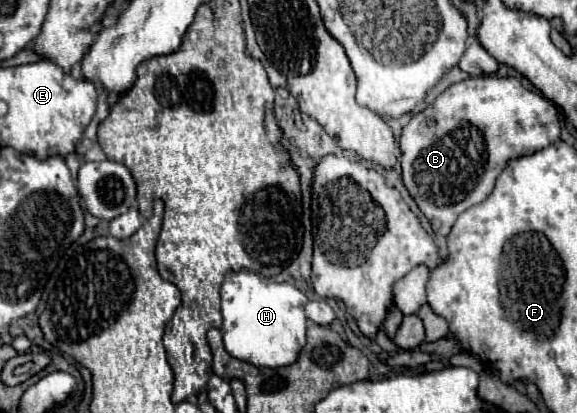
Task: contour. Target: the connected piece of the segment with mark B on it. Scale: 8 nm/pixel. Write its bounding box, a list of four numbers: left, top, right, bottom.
[401,77,559,235]

